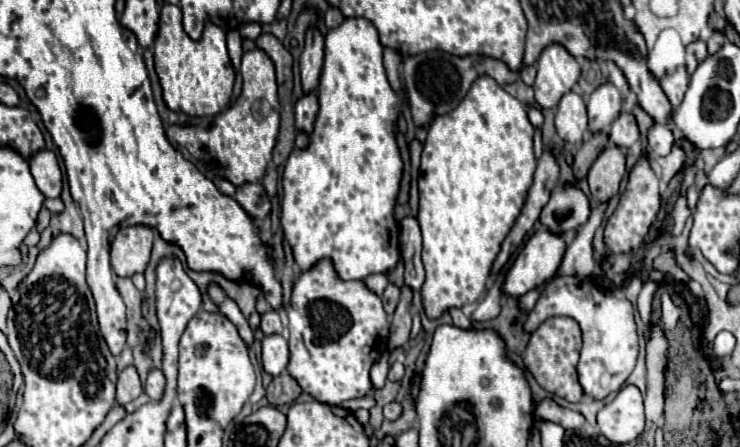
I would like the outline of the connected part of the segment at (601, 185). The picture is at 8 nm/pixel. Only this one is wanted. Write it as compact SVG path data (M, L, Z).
M607 146L593 162L587 180L591 196L601 204L609 202L619 192L619 182L625 174L625 156L619 148Z

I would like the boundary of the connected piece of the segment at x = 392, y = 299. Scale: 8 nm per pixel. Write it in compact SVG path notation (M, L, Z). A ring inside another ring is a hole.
M389 284L387 288L385 288L385 292L383 292L383 306L385 306L385 312L391 316L393 312L395 312L395 308L397 308L397 302L399 302L399 296L401 296L401 290L397 288L397 286L393 286L393 284Z

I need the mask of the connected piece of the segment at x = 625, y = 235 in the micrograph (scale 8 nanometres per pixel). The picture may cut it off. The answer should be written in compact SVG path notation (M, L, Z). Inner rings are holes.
M641 154L639 160L635 162L635 166L629 172L629 182L627 188L623 192L623 198L617 206L617 210L613 212L613 216L607 222L605 228L605 244L615 252L615 254L623 254L623 252L631 252L631 250L639 250L657 212L661 208L661 196L659 196L659 178L653 172L647 154Z

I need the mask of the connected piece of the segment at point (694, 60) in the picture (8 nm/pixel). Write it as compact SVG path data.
M697 40L695 44L689 44L689 46L687 46L687 62L685 62L687 72L689 72L689 74L695 72L695 68L697 68L705 58L707 58L707 46L705 46L705 42Z

